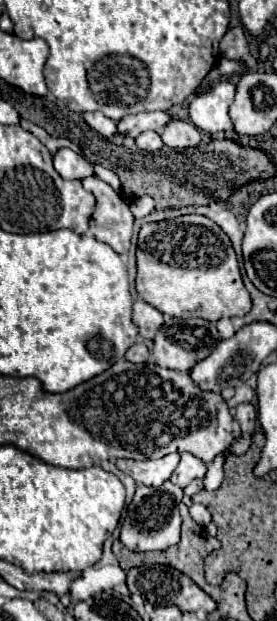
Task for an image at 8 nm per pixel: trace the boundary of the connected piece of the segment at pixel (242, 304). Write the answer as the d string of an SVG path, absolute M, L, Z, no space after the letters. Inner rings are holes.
M195 214L141 226L135 290L165 316L197 316L217 322L225 316L245 316L251 310L251 296L241 280L229 238L215 222Z

